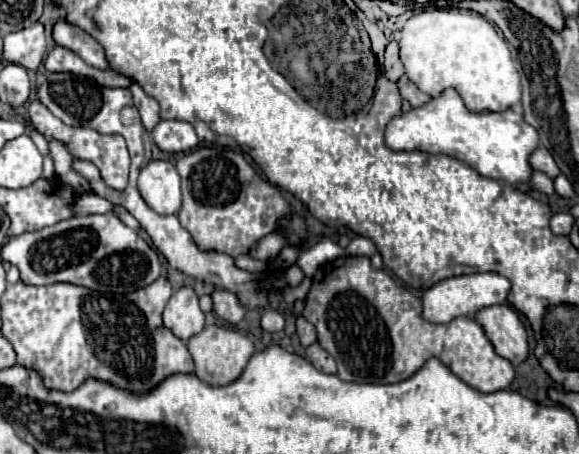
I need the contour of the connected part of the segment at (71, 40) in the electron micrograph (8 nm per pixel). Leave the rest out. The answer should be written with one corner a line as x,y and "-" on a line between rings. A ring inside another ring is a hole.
60,18
54,28
52,28
52,38
56,44
70,48
72,52
80,54
80,58
84,58
90,66
96,68
108,68
108,62
104,58
104,48
100,46
98,40
94,40
88,32
84,32
82,28
66,22
64,18

